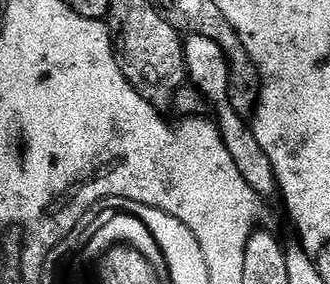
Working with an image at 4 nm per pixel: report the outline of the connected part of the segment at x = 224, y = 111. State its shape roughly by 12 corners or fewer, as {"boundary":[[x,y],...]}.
{"boundary":[[183,39],[184,68],[209,103],[238,172],[253,193],[277,189],[274,164],[228,102],[222,48]]}

